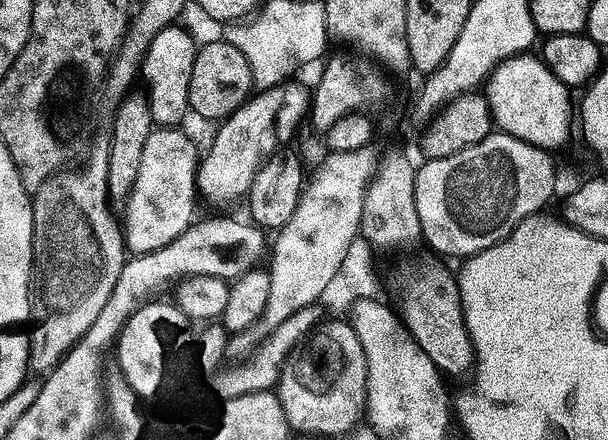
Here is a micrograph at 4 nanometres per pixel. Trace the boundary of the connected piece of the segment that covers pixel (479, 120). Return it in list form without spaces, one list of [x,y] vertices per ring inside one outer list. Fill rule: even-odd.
[[[534,55],[515,56],[498,65],[487,79],[488,100],[481,94],[467,94],[460,95],[448,104],[439,119],[431,125],[434,138],[432,154],[428,160],[450,158],[451,155],[458,155],[470,147],[478,146],[494,132],[492,116],[496,119],[497,129],[528,144],[531,140],[536,140],[533,145],[536,148],[541,144],[556,144],[560,136],[570,136],[568,123],[571,120],[573,123],[574,120],[574,100],[572,104],[568,97],[571,96],[570,89],[558,82],[558,78],[544,65],[539,55]]]

